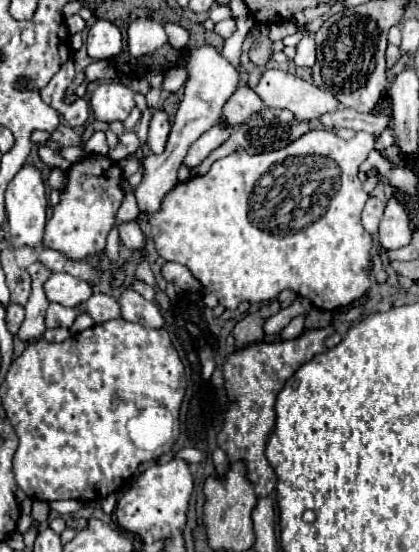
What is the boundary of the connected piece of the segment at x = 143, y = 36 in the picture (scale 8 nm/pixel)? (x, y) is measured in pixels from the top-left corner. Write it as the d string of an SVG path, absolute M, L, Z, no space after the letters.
M138 18L128 26L128 52L132 56L146 56L156 52L168 42L166 32L160 22L152 18Z

